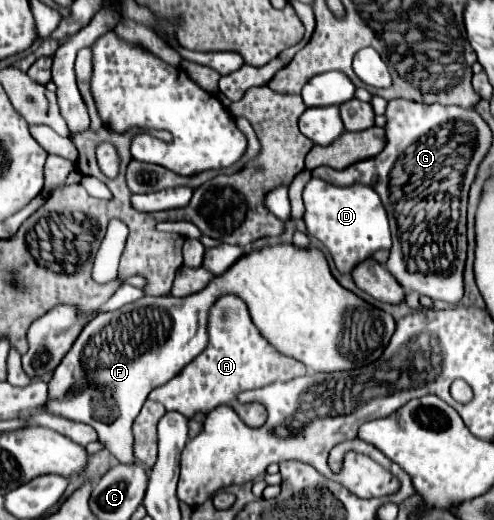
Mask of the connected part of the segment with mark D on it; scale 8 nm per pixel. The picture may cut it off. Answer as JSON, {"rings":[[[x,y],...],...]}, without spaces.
{"rings":[[[312,178],[304,188],[304,204],[306,204],[304,222],[308,234],[316,236],[330,250],[336,268],[344,274],[350,274],[350,270],[358,262],[372,256],[376,250],[392,246],[386,210],[378,194],[370,186],[352,184],[346,188],[338,188],[326,184],[324,180]]]}

